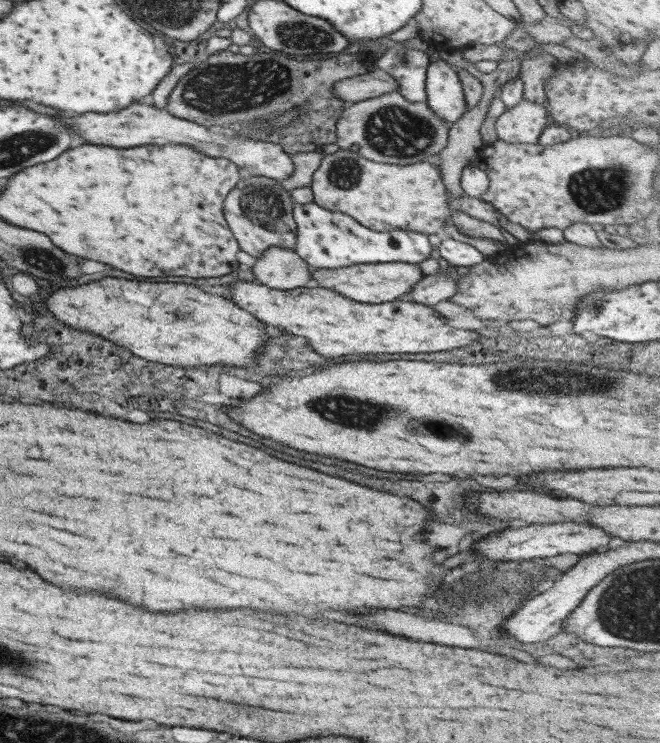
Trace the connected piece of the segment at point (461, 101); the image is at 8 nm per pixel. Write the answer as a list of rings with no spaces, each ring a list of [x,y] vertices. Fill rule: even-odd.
[[[442,59],[427,66],[425,91],[430,112],[442,117],[449,128],[469,110],[457,69]]]

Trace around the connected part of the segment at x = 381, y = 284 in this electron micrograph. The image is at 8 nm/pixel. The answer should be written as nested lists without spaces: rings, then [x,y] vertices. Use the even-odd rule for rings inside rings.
[[[403,262],[358,263],[336,269],[322,268],[311,271],[311,279],[316,280],[319,287],[335,290],[343,297],[356,302],[372,304],[392,302],[410,294],[423,276],[420,265]]]

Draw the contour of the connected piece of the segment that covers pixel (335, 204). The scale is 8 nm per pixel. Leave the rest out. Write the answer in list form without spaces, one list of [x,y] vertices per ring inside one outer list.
[[[338,149],[323,155],[310,187],[318,206],[350,215],[373,231],[399,228],[445,236],[445,224],[452,212],[439,164],[434,162],[386,164],[361,157],[356,149]]]

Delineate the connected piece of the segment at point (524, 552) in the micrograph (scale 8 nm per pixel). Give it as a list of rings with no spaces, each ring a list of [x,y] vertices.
[[[567,520],[548,524],[527,525],[526,528],[506,528],[502,532],[492,532],[488,538],[480,540],[474,550],[480,558],[490,560],[520,560],[520,558],[548,558],[561,554],[581,555],[592,553],[600,546],[606,546],[612,537],[599,526],[585,522]]]

